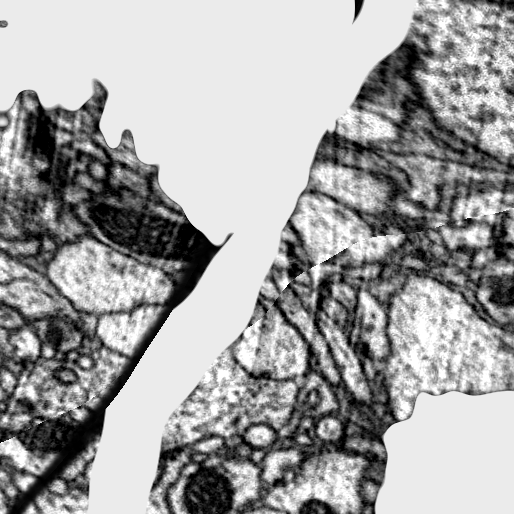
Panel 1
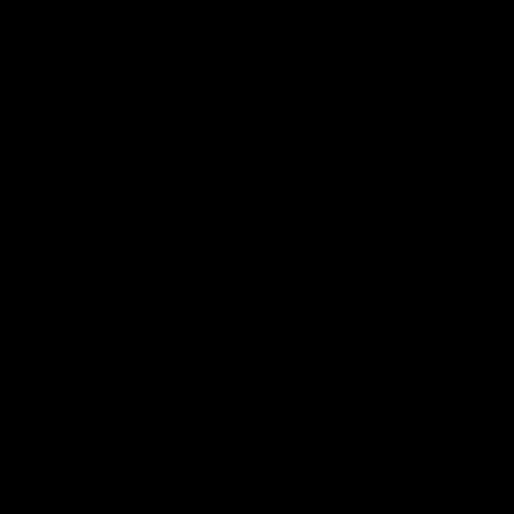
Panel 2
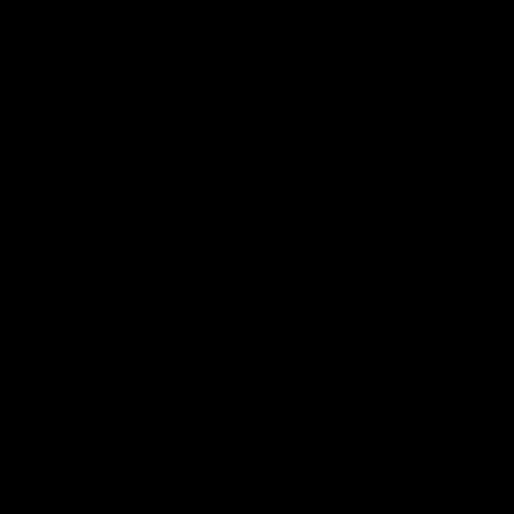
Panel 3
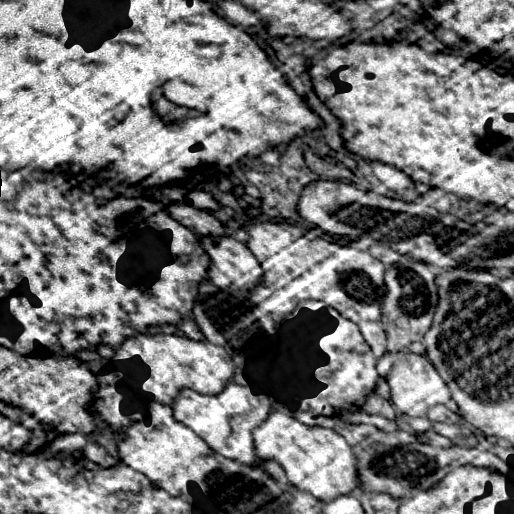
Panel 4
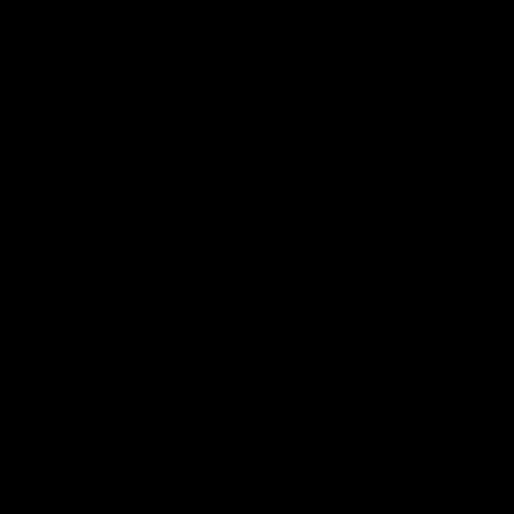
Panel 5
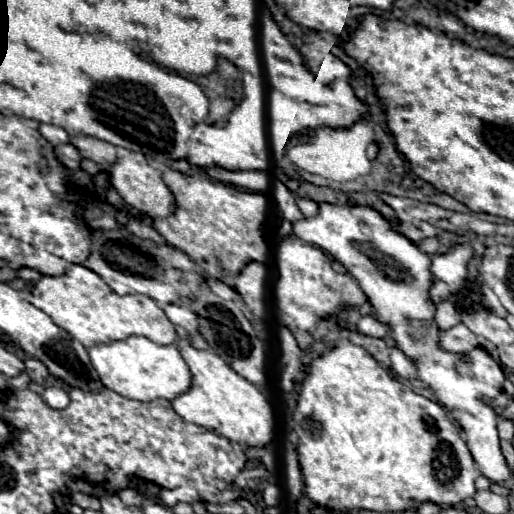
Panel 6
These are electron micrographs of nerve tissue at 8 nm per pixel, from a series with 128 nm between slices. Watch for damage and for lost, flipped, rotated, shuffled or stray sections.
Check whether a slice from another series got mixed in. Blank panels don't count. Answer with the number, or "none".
none

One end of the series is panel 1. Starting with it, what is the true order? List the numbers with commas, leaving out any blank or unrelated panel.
1, 6, 4

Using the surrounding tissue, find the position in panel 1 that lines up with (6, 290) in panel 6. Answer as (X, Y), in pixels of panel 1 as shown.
(31, 277)

